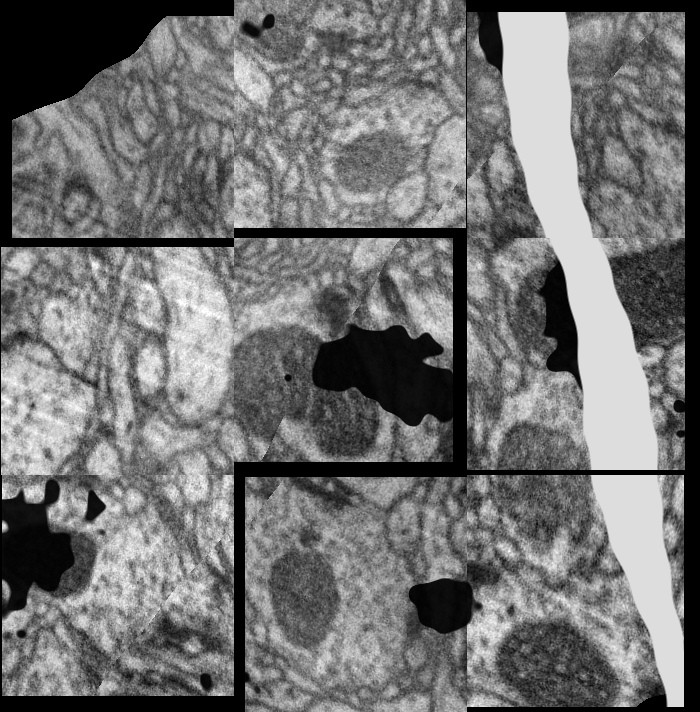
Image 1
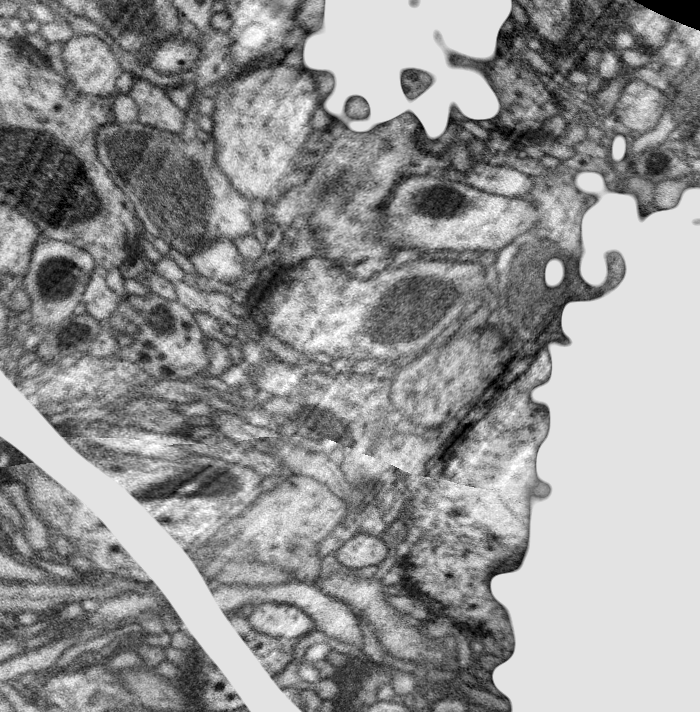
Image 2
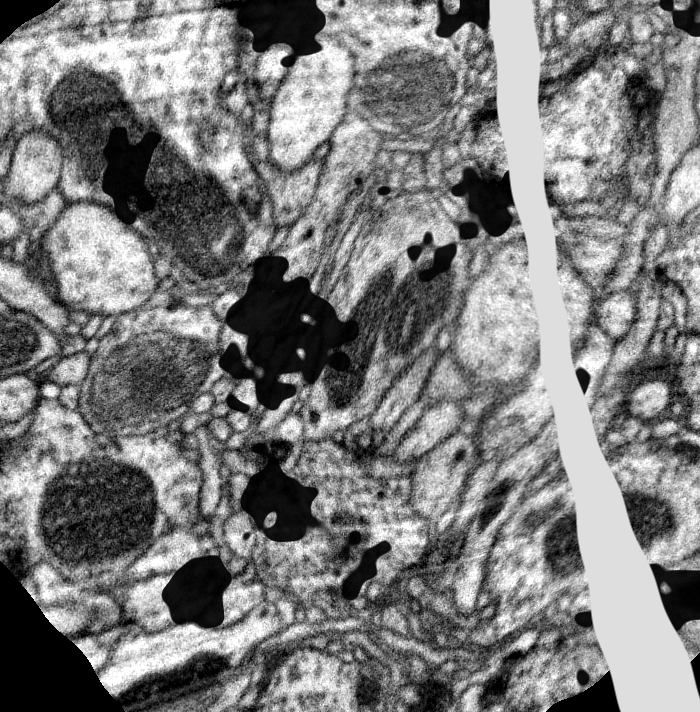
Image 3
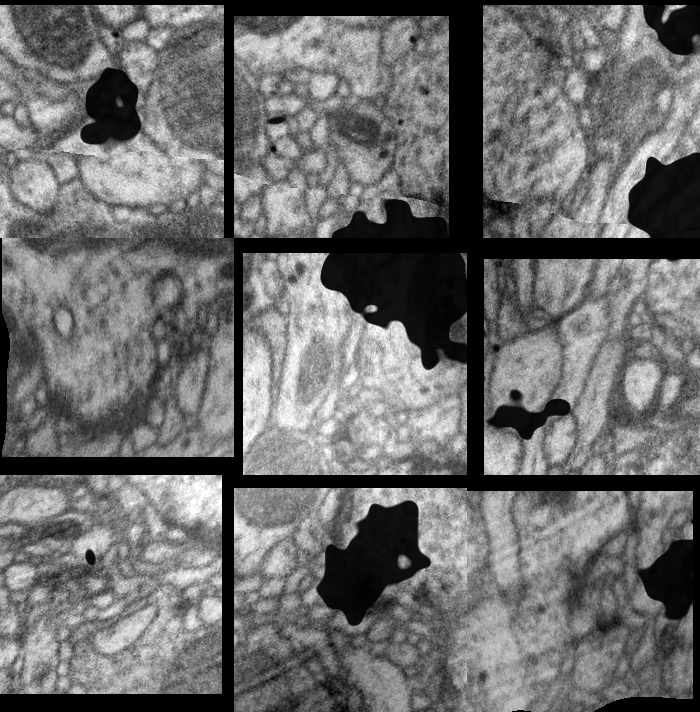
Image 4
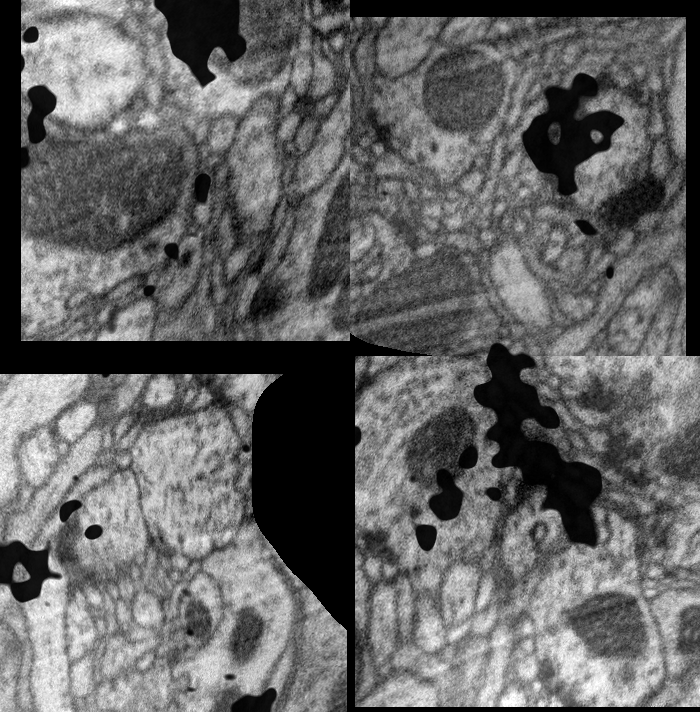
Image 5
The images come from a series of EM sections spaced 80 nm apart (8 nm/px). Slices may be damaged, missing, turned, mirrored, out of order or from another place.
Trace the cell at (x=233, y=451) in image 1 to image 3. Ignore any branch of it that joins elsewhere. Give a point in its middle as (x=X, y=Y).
(x=393, y=404)

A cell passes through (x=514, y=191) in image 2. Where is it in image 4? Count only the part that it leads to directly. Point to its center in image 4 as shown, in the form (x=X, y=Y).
(x=191, y=382)

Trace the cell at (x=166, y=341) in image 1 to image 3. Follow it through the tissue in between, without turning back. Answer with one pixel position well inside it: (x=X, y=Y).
(x=508, y=312)

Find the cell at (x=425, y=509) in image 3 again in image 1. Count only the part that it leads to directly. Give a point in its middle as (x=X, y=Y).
(x=192, y=477)

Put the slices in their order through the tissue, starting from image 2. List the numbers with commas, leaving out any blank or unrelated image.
2, 4, 3, 5, 1

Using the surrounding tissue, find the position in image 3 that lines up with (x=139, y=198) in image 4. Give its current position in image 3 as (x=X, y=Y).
(x=129, y=234)

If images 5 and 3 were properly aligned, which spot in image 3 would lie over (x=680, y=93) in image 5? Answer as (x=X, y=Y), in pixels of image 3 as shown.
(x=576, y=229)

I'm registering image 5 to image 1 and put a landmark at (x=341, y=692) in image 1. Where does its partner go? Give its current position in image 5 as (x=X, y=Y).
(x=473, y=359)

